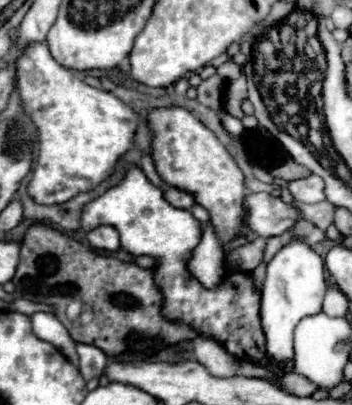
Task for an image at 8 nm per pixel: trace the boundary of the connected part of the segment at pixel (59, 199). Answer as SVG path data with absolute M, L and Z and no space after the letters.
M46 43L30 45L20 57L16 87L40 137L38 163L28 185L28 193L36 203L66 203L98 187L110 179L118 159L134 147L138 113L110 91L90 87L74 77L70 69L58 65Z

